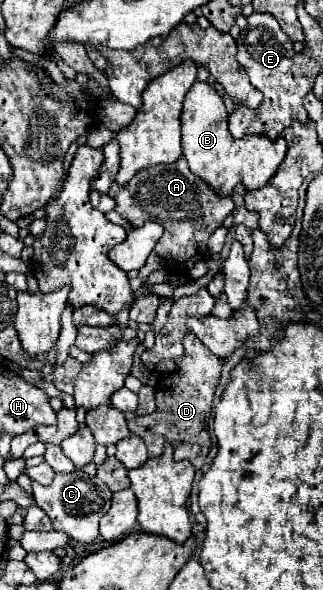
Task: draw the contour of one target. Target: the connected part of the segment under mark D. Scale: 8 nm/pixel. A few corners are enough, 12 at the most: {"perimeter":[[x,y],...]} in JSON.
{"perimeter":[[191,332],[157,410],[129,420],[151,458],[165,444],[201,470],[223,362]]}

